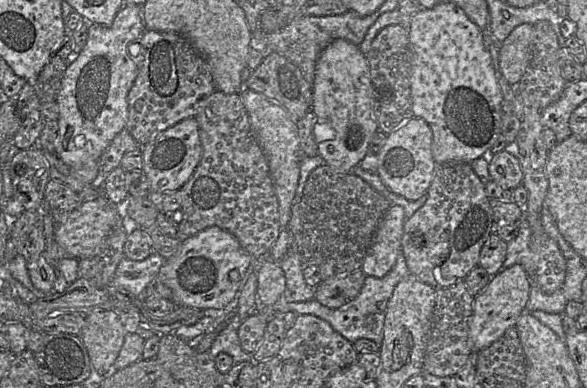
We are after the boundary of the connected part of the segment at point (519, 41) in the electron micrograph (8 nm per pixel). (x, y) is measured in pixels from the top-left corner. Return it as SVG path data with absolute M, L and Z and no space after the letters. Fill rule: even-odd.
M533 24L517 26L502 42L499 50L499 74L517 85L532 58Z

